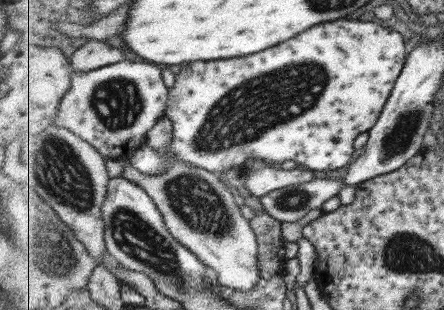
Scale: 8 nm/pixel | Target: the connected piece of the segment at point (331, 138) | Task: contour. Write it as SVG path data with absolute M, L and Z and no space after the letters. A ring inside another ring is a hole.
M344 17L318 24L290 40L253 55L190 63L188 67L176 75L174 86L169 90L169 106L165 114L173 122L174 127L174 140L171 148L167 152L159 152L159 150L154 150L145 144L131 155L130 162L134 168L146 176L160 176L166 172L166 168L170 164L176 164L176 161L184 161L186 164L196 166L196 168L204 168L208 172L219 174L227 170L242 168L244 162L250 158L260 158L268 165L281 165L286 160L293 160L298 167L310 168L313 171L338 170L344 166L348 168L353 163L352 156L354 156L356 138L364 132L369 132L377 123L406 61L406 46L404 46L404 38L402 38L401 32L383 24L372 24L370 21L352 20Z

